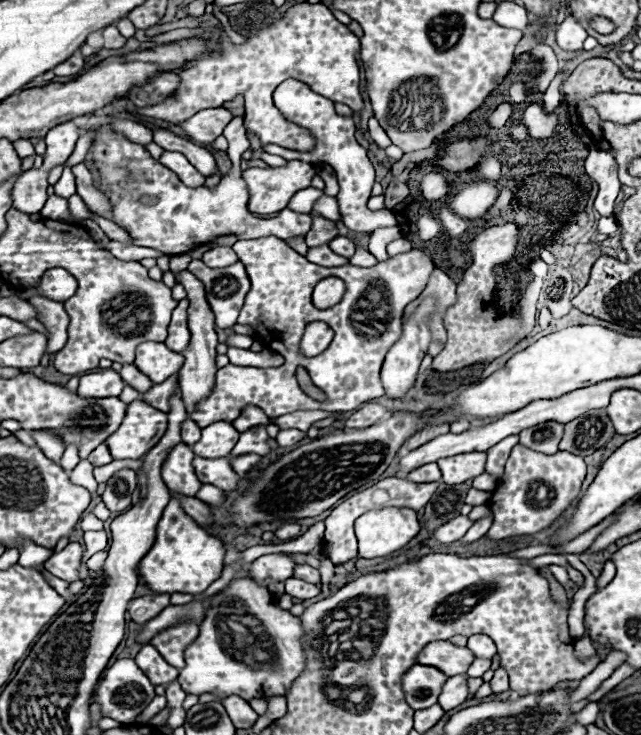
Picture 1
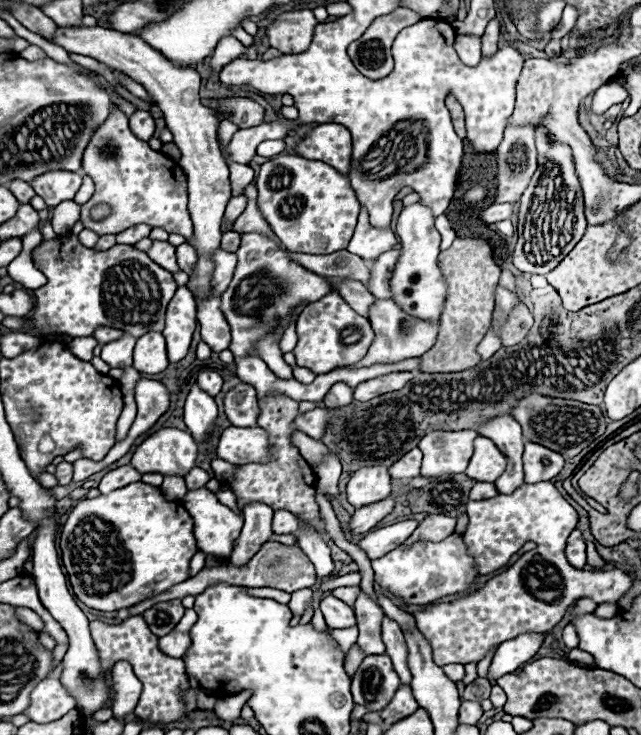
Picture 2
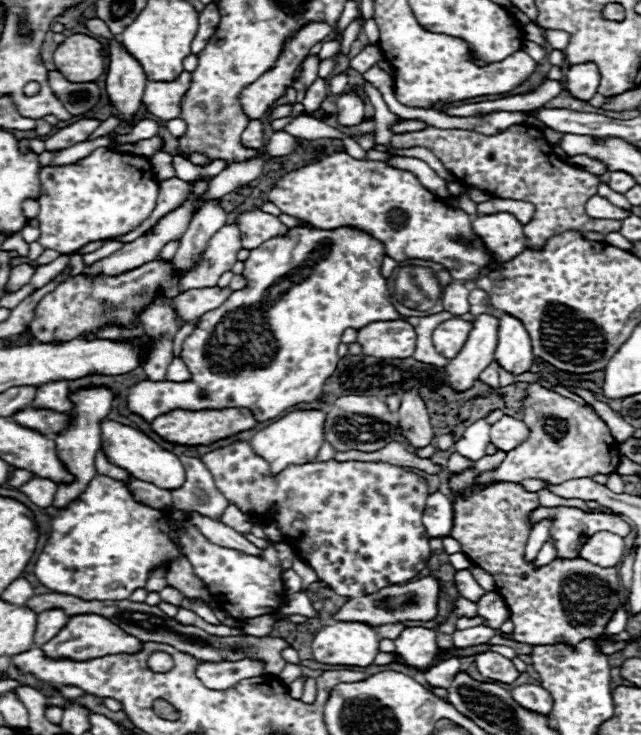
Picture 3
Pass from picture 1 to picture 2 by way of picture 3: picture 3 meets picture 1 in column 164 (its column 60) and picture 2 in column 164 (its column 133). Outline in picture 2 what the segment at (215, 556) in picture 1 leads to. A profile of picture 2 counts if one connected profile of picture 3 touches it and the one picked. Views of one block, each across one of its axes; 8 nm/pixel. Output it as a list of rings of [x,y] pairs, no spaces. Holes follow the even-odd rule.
[[[134,482],[130,486],[118,488],[108,496],[102,494],[92,500],[80,500],[62,528],[60,548],[76,598],[86,606],[102,612],[130,608],[188,580],[190,560],[198,552],[194,538],[194,520],[188,510],[180,502],[166,500],[158,486],[144,482]]]

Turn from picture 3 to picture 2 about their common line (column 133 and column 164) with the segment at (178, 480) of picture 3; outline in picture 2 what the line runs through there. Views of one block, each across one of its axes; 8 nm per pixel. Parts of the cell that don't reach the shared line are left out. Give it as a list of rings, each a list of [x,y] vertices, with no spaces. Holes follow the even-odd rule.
[[[162,428],[148,436],[134,452],[132,466],[142,472],[158,474],[186,474],[196,464],[198,444],[194,438],[178,428]]]

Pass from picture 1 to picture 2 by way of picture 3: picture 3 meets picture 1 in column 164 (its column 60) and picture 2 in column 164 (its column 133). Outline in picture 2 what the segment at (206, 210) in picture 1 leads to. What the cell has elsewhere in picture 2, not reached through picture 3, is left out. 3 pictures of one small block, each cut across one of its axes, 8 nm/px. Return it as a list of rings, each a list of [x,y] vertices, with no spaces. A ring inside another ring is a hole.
[[[114,108],[104,124],[100,124],[82,156],[82,170],[94,180],[96,192],[90,202],[82,204],[80,220],[84,228],[96,234],[118,234],[136,224],[164,228],[168,234],[182,234],[192,238],[192,220],[188,214],[188,186],[182,168],[162,152],[156,152],[148,142],[140,140],[128,128],[128,116]],[[98,204],[108,204],[110,214],[100,222],[92,220],[90,210]]]

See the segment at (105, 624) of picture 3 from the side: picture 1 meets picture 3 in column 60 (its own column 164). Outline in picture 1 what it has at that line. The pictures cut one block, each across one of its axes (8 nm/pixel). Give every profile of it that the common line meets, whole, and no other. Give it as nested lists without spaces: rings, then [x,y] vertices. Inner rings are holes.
[[[180,622],[178,626],[170,628],[170,630],[162,630],[162,634],[154,636],[150,640],[150,644],[160,650],[160,654],[166,658],[166,662],[170,662],[172,666],[176,666],[178,670],[184,668],[184,648],[188,644],[192,644],[198,636],[198,624],[196,622]]]

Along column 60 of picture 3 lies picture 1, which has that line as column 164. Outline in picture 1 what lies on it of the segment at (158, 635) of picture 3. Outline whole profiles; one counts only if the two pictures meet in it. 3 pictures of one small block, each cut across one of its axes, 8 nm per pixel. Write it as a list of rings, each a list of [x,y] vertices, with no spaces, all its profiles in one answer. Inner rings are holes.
[[[150,594],[132,600],[128,612],[136,624],[146,624],[150,618],[156,618],[158,612],[162,612],[166,606],[170,606],[170,594]]]

